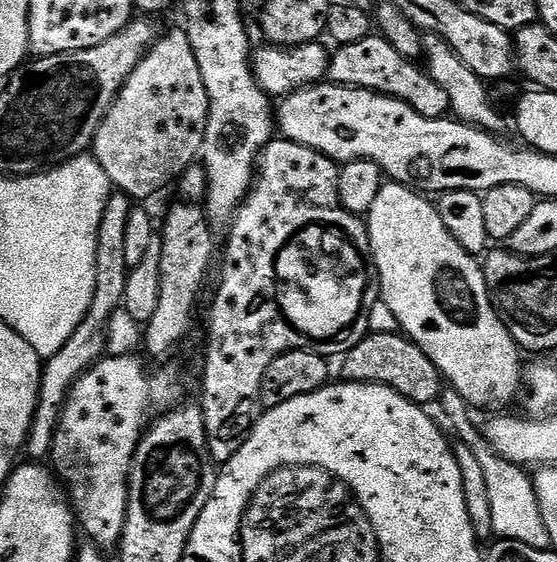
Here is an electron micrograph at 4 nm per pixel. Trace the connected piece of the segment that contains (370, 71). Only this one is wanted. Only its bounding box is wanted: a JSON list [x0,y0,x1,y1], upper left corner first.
[327,33,449,119]

